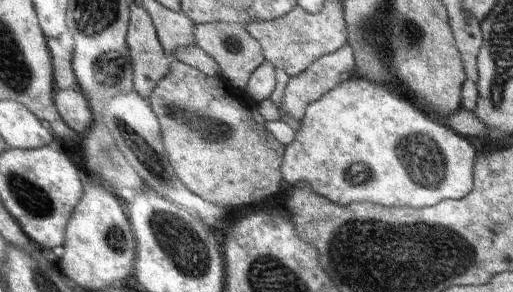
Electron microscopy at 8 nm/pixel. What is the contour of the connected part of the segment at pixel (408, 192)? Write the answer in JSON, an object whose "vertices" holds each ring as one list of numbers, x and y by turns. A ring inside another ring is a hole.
{"vertices":[[352,75,350,78,338,83,334,89,330,89,318,101,312,102,306,109,301,121,302,127,295,131,295,138,290,145,285,147,282,162,282,177,287,181,288,187,296,183,306,183,316,195,326,197,328,201,336,205,350,205,350,203,378,203,384,207,420,207,434,206,444,199,459,200,468,195,473,188,473,169,474,159,477,157,475,148,468,142,466,137,461,137,454,130,442,122,433,118,425,111,420,111,405,94,398,94,395,90,385,87,382,83,374,83,362,77]]}

